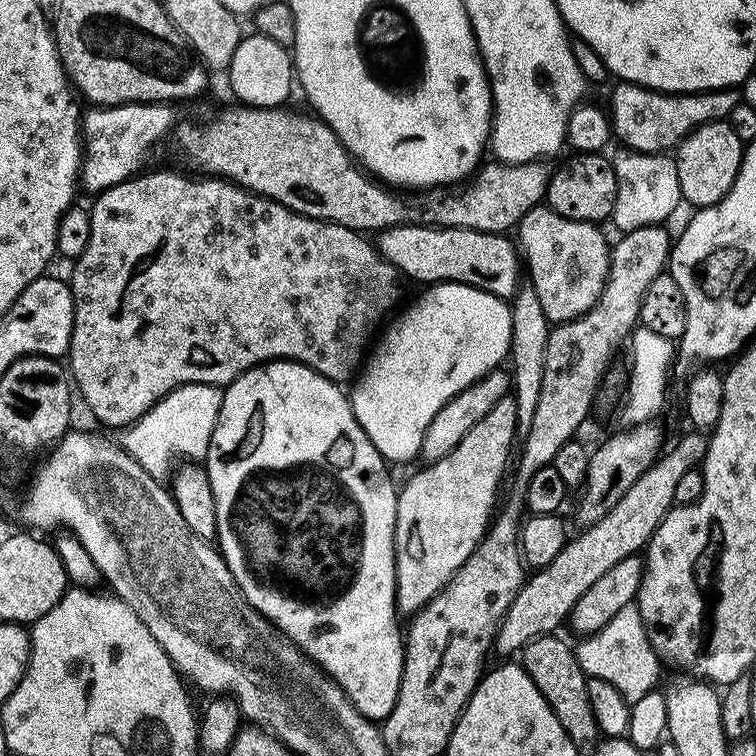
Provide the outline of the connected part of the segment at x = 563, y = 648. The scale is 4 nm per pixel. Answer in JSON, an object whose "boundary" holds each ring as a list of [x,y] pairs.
{"boundary":[[[551,634],[540,636],[525,645],[522,649],[522,667],[526,674],[538,686],[542,698],[554,710],[554,718],[562,722],[568,737],[576,743],[581,750],[591,749],[601,735],[600,728],[596,725],[596,715],[590,706],[588,693],[588,680],[580,665],[579,655],[564,640],[559,640],[559,635]]]}

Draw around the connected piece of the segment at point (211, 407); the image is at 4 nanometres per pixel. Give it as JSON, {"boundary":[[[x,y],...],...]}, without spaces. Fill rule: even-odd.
{"boundary":[[[183,384],[181,388],[167,392],[149,412],[123,429],[124,451],[129,452],[151,476],[157,478],[167,477],[173,471],[176,456],[184,456],[180,458],[192,462],[203,461],[208,454],[223,397],[223,391],[214,384]]]}

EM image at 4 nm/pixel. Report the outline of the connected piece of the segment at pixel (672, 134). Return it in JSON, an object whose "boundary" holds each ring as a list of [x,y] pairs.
{"boundary":[[[641,84],[615,85],[610,107],[610,123],[613,137],[625,149],[635,152],[667,153],[675,149],[693,130],[711,120],[727,120],[730,110],[741,102],[741,93],[736,88],[719,88],[713,92],[677,92],[669,94],[644,88]]]}

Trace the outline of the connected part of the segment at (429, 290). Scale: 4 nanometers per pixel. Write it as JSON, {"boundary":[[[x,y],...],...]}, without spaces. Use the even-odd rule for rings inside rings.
{"boundary":[[[447,282],[425,287],[421,292],[424,293],[400,317],[397,315],[383,329],[350,388],[354,418],[380,455],[393,465],[417,459],[424,431],[434,414],[466,386],[478,382],[487,372],[497,371],[503,365],[500,363],[509,359],[512,347],[512,309],[501,297],[469,284]]]}

